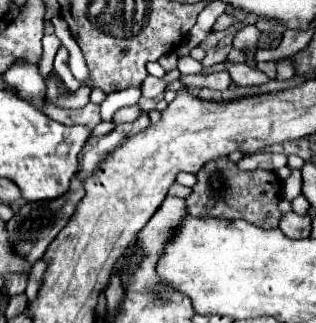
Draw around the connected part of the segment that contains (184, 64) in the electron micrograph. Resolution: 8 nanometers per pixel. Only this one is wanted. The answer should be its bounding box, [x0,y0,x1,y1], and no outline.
[177,56,203,74]

